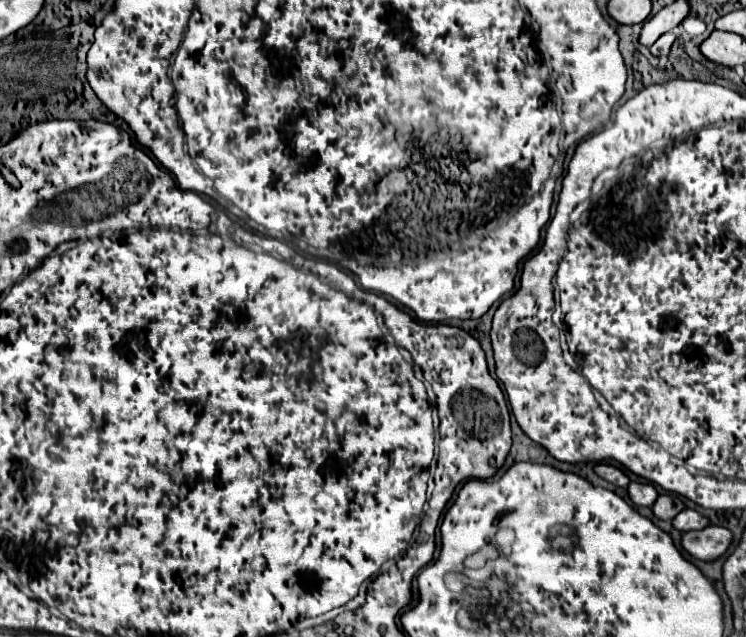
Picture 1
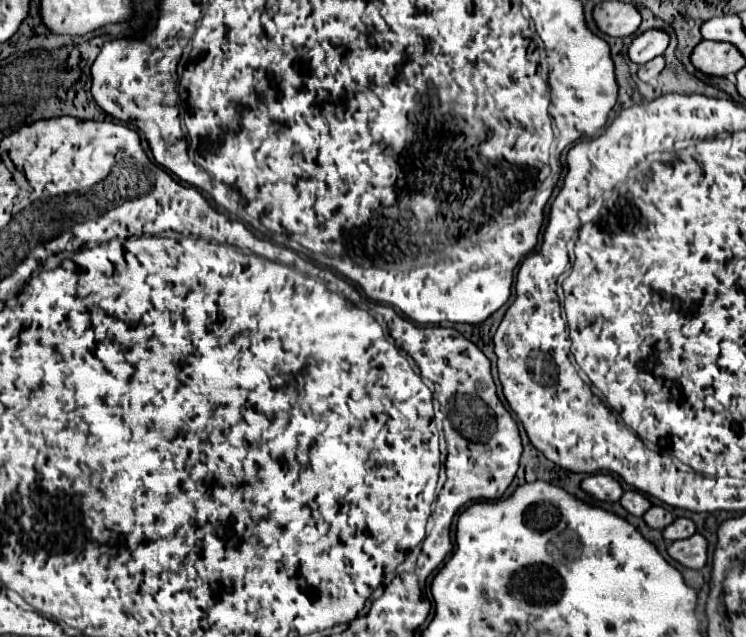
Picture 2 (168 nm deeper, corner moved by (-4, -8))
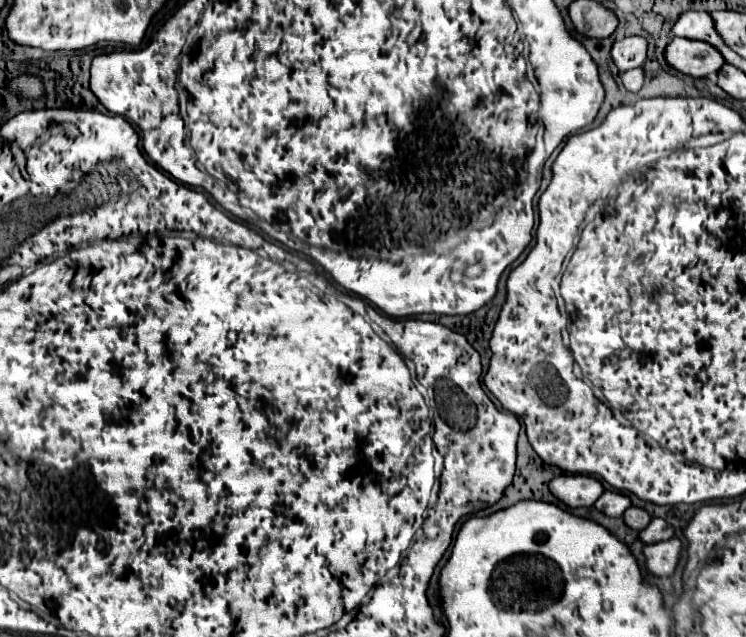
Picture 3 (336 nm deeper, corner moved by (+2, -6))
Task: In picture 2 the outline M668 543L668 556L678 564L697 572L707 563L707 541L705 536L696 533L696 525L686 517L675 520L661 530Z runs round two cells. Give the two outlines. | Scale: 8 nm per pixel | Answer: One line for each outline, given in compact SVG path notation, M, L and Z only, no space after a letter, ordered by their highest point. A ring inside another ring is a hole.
M675 517L675 520L668 524L664 530L661 530L662 537L667 543L675 542L676 540L684 540L696 533L696 525L692 520L686 517Z
M694 533L690 538L669 543L667 550L668 556L673 558L678 564L697 572L698 569L702 569L707 563L707 547L705 536Z

